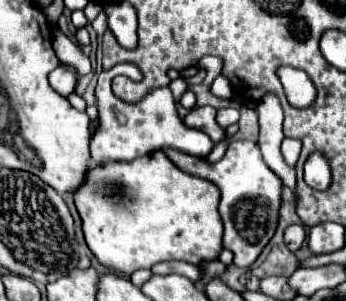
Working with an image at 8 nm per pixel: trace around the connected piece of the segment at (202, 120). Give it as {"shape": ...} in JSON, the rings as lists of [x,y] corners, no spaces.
{"shape":[[[212,106],[192,108],[192,110],[188,112],[188,116],[184,118],[184,124],[192,126],[192,128],[196,128],[196,130],[206,132],[206,134],[214,140],[214,144],[220,142],[220,140],[226,136],[226,132],[216,124],[216,110],[214,110]]]}

